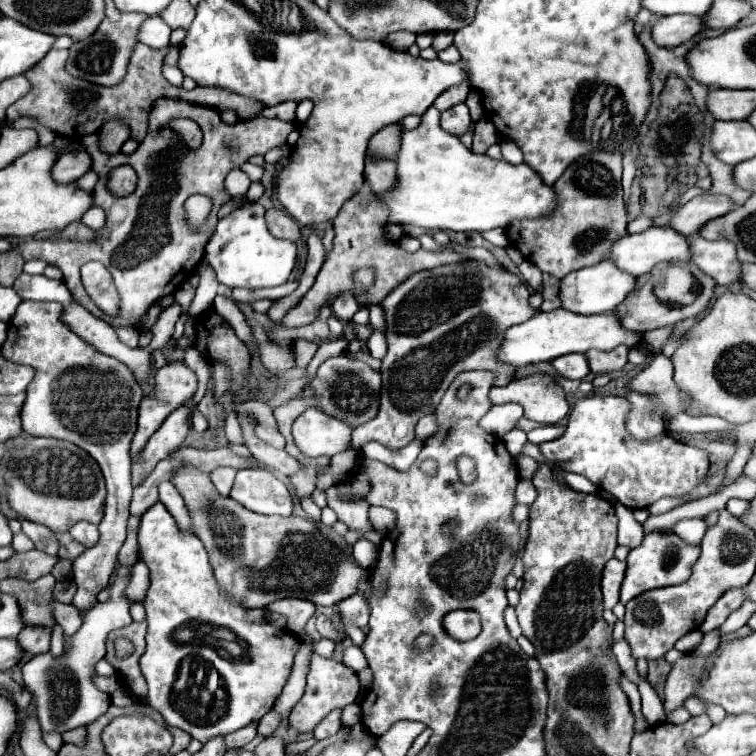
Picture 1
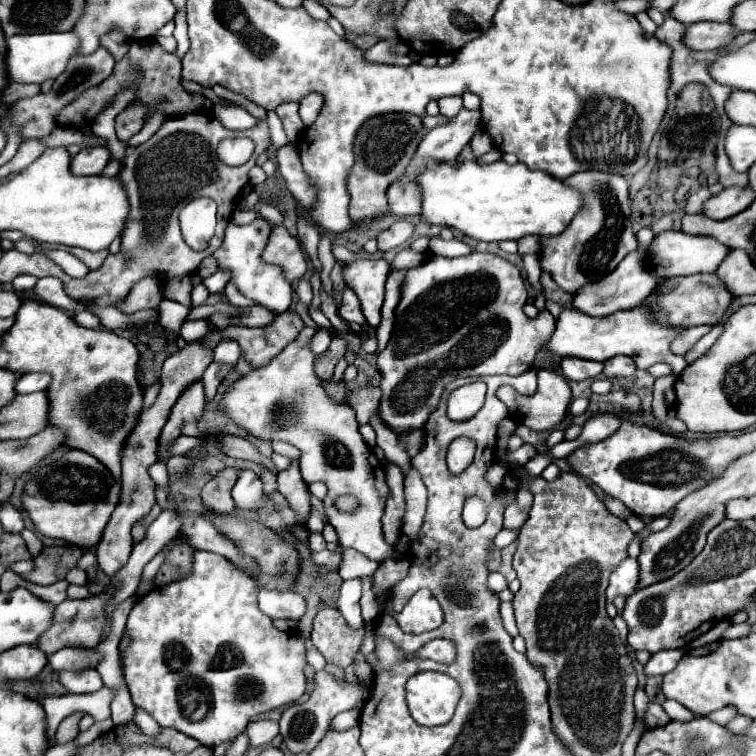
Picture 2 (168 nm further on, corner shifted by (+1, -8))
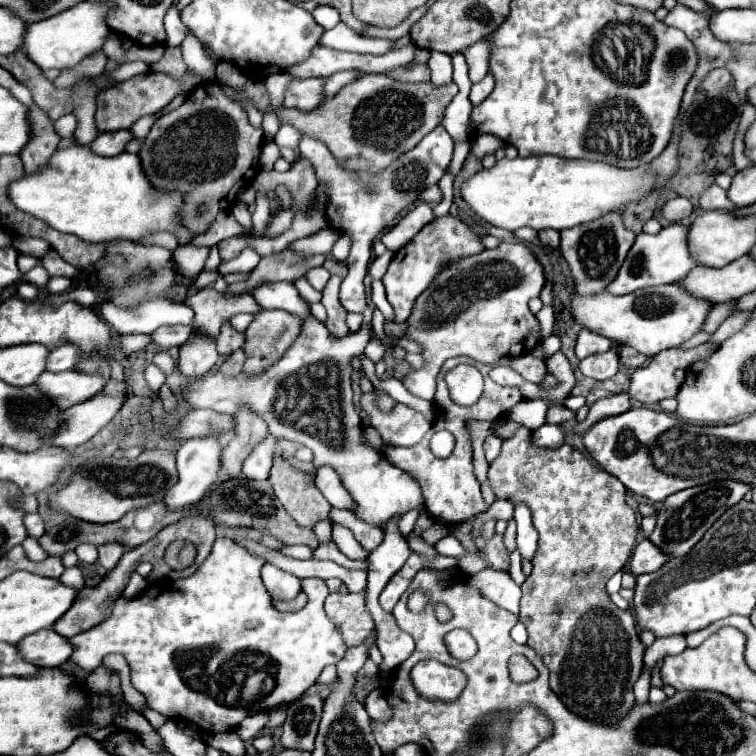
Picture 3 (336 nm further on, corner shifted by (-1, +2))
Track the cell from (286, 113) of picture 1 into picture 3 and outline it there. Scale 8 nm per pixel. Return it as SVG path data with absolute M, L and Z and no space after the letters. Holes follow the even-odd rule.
M294 79L284 95L288 109L310 111L322 103L322 79Z

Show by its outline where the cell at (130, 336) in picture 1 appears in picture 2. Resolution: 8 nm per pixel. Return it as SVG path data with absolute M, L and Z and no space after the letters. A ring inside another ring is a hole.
M88 311L72 313L72 317L76 319L76 323L80 323L80 325L84 325L84 327L92 327L92 329L100 329L100 327L102 327L102 325L100 325L100 321L98 321L92 313L88 313Z

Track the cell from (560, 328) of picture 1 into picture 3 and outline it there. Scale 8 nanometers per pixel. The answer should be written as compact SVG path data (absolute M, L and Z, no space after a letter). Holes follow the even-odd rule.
M674 283L638 289L622 297L610 293L596 293L582 297L580 293L574 293L570 305L574 323L578 323L582 329L590 329L592 333L598 333L614 343L630 345L646 357L654 357L668 347L678 347L680 343L688 341L694 333L700 331L708 315L708 309L712 307L708 301L700 301L686 295Z

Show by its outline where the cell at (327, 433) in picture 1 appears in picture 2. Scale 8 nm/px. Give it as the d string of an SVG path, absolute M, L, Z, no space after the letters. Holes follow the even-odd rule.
M304 327L300 335L268 365L252 369L248 375L236 379L218 401L218 409L246 429L250 435L272 442L283 441L302 451L300 471L310 481L324 481L328 495L324 499L326 515L334 525L340 545L352 547L362 555L384 561L394 553L394 547L384 541L382 515L388 499L388 483L384 475L384 463L380 463L358 433L358 421L354 409L348 403L336 403L322 387L322 379L314 371L316 355L310 351L314 327ZM340 495L358 497L360 505L352 513L342 513L334 507L334 499Z

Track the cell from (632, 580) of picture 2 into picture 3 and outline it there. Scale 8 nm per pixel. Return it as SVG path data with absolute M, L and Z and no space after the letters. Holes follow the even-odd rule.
M644 539L644 541L640 541L640 543L634 547L634 553L632 553L632 559L630 559L630 571L632 571L634 575L654 573L654 571L660 569L666 561L668 561L668 557L666 557L658 547L654 547L648 539Z

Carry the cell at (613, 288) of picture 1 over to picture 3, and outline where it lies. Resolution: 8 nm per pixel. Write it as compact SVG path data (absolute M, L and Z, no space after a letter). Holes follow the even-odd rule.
M672 223L656 235L640 233L636 237L634 245L630 247L630 253L626 255L626 261L620 267L618 277L614 277L614 281L610 281L610 285L604 291L610 295L628 295L636 289L666 285L666 283L674 283L674 281L680 281L682 277L686 277L686 273L696 265L696 261L688 255L686 231L688 231L688 227L684 227L680 223Z

